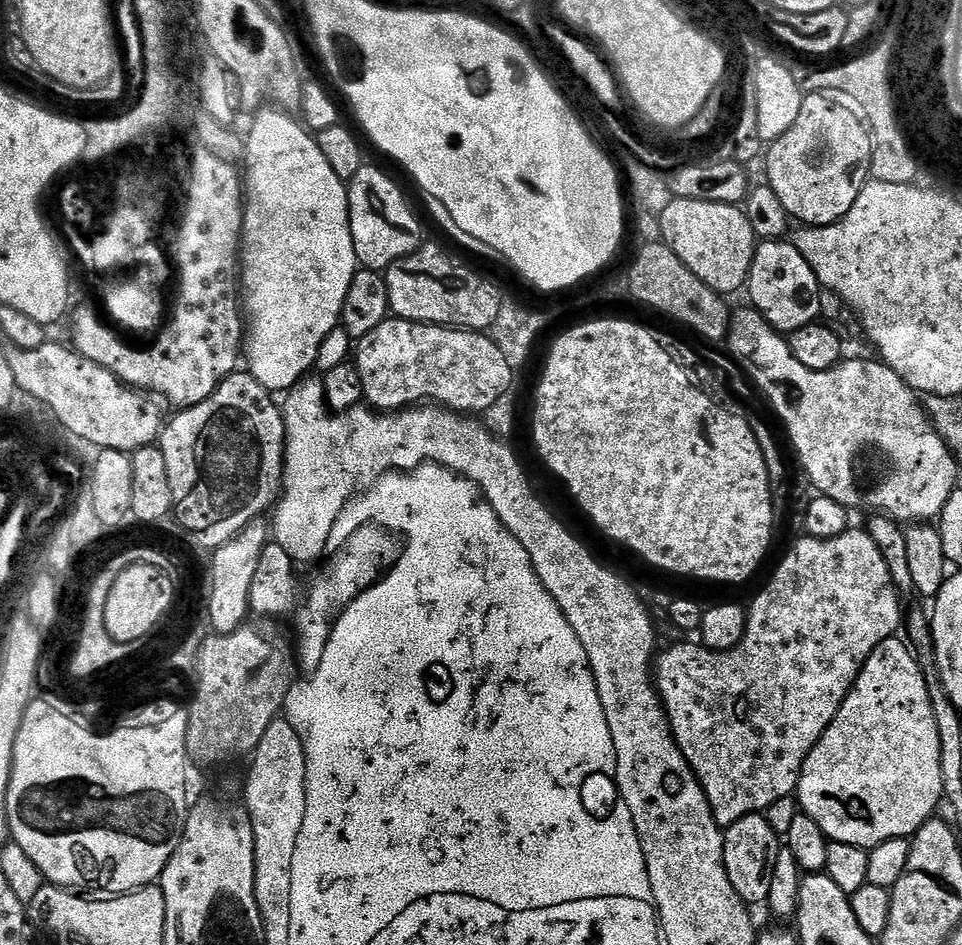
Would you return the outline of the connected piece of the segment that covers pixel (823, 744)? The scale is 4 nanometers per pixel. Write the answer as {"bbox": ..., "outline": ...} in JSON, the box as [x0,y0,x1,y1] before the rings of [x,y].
{"bbox":[795,638,944,849],"outline":[[[893,638],[882,642],[870,654],[870,658],[862,666],[858,678],[853,682],[847,698],[842,702],[838,714],[830,722],[830,726],[818,738],[818,742],[810,750],[806,762],[800,771],[800,780],[796,784],[795,795],[802,809],[803,815],[814,818],[818,826],[824,831],[829,841],[837,840],[846,842],[850,846],[874,849],[887,840],[902,840],[916,835],[923,824],[935,817],[936,807],[944,800],[944,787],[942,786],[942,750],[938,746],[938,722],[934,722],[934,710],[928,693],[928,683],[924,677],[924,671],[920,669],[919,659],[914,655],[913,649],[903,639]]]}

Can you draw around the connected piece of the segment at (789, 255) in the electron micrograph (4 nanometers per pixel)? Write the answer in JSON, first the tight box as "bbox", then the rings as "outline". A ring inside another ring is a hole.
{"bbox":[746,239,822,334],"outline":[[[787,239],[762,240],[757,243],[756,253],[750,266],[746,293],[751,307],[762,314],[768,325],[781,334],[802,330],[802,326],[817,323],[820,312],[822,289],[810,262],[798,254],[795,243]]]}

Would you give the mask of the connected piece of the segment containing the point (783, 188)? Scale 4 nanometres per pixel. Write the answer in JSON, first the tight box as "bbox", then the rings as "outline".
{"bbox":[766,94,874,226],"outline":[[[808,94],[802,102],[798,119],[782,138],[771,141],[768,152],[768,176],[766,182],[778,194],[785,213],[793,221],[804,226],[819,226],[838,222],[854,206],[854,198],[870,179],[872,168],[872,148],[874,140],[865,121],[847,103],[839,104],[839,99],[828,94]]]}

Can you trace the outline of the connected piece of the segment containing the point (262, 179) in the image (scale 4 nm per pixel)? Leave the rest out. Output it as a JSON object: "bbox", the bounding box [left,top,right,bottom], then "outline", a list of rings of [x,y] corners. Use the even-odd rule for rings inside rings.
{"bbox":[238,110,358,394],"outline":[[[284,110],[272,111],[276,112],[260,112],[253,118],[252,129],[248,136],[246,132],[244,140],[242,168],[246,173],[246,199],[238,280],[242,285],[242,316],[246,321],[242,356],[246,364],[248,360],[247,371],[269,392],[284,394],[313,371],[318,346],[339,325],[346,290],[350,290],[358,261],[348,225],[347,183],[330,170],[330,162],[322,158],[315,135],[299,119],[291,120]]]}

